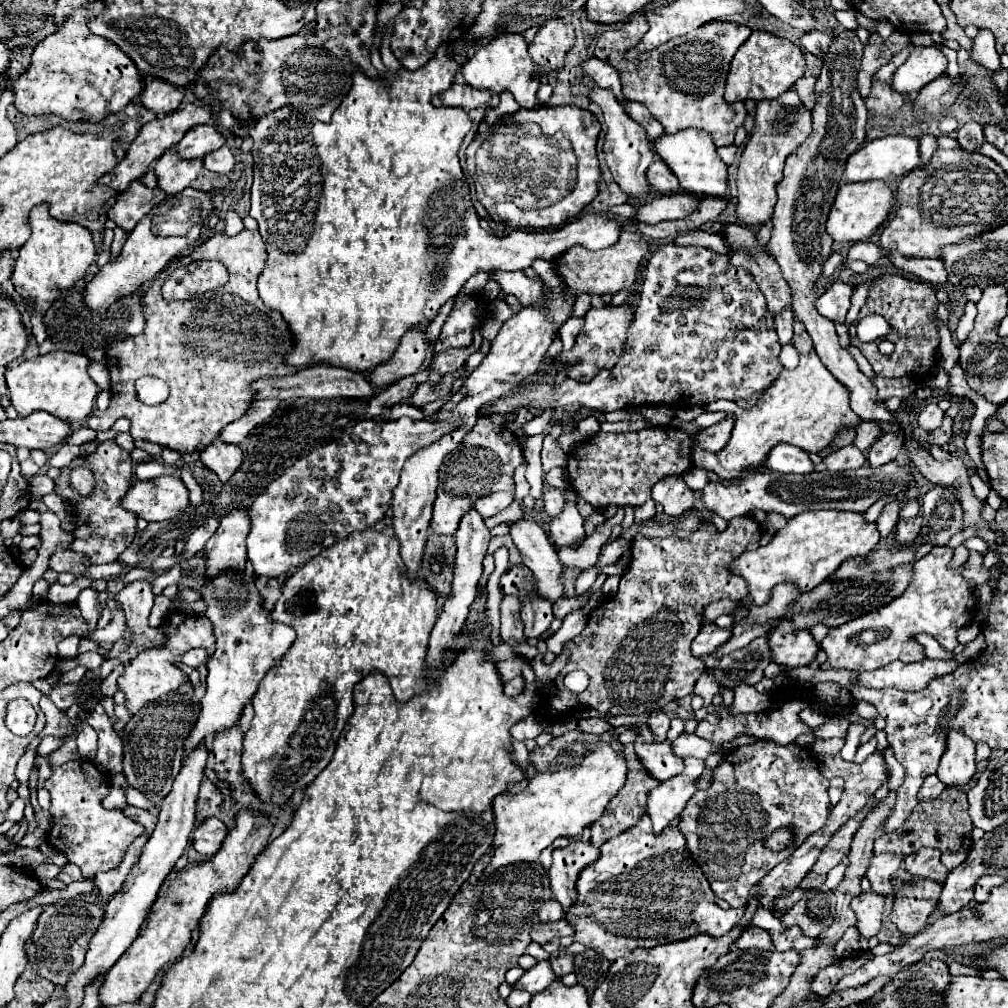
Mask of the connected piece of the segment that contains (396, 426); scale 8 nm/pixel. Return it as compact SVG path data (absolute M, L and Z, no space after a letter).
M459 419L445 421L363 421L353 431L341 435L341 439L309 453L295 465L285 469L269 489L253 501L249 507L251 531L247 535L247 559L253 565L255 577L279 577L295 567L311 561L325 547L349 537L355 531L363 531L381 521L389 509L391 493L397 487L403 463L423 447L439 441L443 435L463 427Z

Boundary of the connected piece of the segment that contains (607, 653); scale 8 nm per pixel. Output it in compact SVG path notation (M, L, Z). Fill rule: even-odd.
M751 517L731 519L723 533L719 533L713 523L701 525L701 529L685 541L681 541L681 537L657 541L637 537L631 547L633 559L621 575L619 591L609 599L605 597L589 615L585 629L563 645L571 655L553 679L557 691L547 703L543 695L539 707L545 707L553 715L569 713L583 705L589 705L601 717L641 715L657 713L667 703L691 695L695 681L705 671L703 661L691 653L691 641L703 625L701 611L711 601L743 601L747 597L745 581L729 573L729 561L739 557L747 545L759 541L759 537L761 529ZM683 579L689 579L693 587L683 587ZM575 669L589 675L589 687L579 695L563 685L563 677Z

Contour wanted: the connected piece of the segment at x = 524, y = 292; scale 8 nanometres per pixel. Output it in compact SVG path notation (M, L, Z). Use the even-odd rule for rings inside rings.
M513 271L513 273L493 273L489 279L497 281L497 285L501 287L501 291L515 295L523 307L537 303L543 305L541 299L541 283L537 281L537 285L533 285L533 281L529 277L525 277L523 271Z

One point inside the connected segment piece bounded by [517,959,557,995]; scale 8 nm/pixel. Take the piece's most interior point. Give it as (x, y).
(538, 978)

